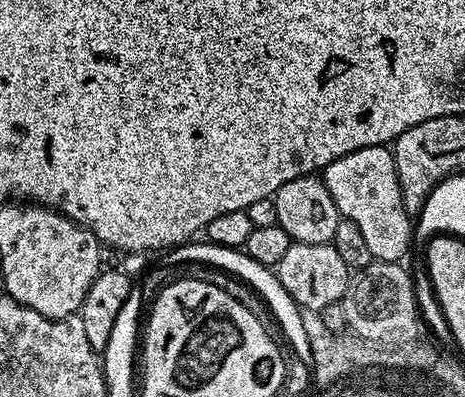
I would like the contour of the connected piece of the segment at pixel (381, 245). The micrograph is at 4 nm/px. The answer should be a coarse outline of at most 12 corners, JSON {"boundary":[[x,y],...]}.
{"boundary":[[388,146],[350,152],[322,177],[373,259],[414,243]]}

